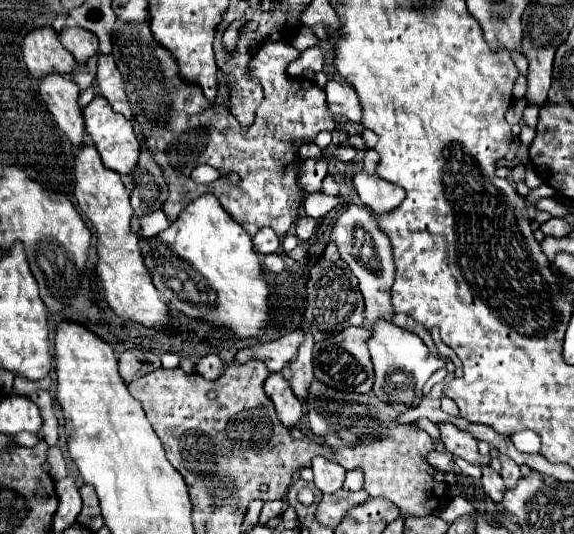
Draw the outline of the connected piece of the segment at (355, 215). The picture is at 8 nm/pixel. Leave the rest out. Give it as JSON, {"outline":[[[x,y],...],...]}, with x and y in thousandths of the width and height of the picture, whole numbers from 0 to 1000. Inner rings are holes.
{"outline":[[[610,384],[596,403],[589,406],[582,429],[578,429],[578,451],[589,459],[592,481],[610,496],[613,511],[627,526],[627,545],[634,552],[638,567],[638,605],[655,601],[659,594],[669,594],[679,601],[686,579],[679,567],[679,537],[686,530],[686,481],[683,481],[683,459],[676,451],[676,440],[659,425],[655,403],[627,384]]]}

